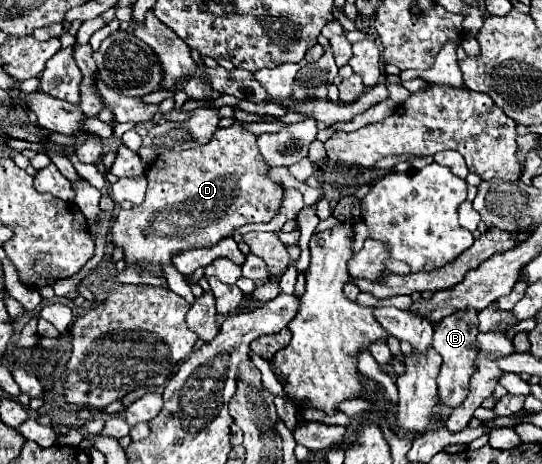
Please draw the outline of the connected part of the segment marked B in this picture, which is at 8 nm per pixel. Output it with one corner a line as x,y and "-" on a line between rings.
463,308
463,310
455,310
451,316
443,318
437,326
435,326
435,334
433,334
433,348
443,356
443,366
441,366
441,374
437,378
437,386
439,386
439,396
441,402
445,402
451,408
457,408
469,394
469,380
473,376
473,372
477,372
477,364
475,358
479,354
479,346
477,346
477,314
479,310
473,308

